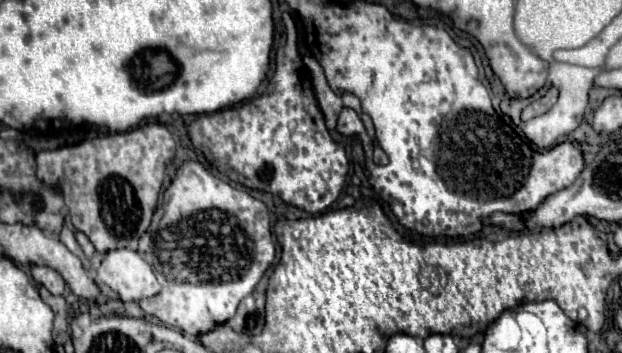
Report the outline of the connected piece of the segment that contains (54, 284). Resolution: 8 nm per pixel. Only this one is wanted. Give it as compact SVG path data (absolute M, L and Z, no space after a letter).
M32 266L32 278L34 278L38 284L46 286L54 296L60 296L60 294L64 292L64 288L66 288L64 278L62 278L56 270L46 268L46 266Z

